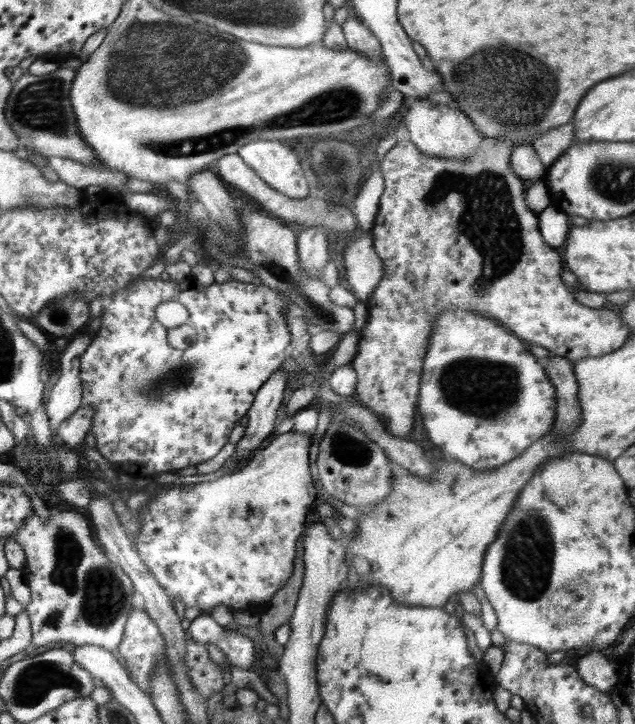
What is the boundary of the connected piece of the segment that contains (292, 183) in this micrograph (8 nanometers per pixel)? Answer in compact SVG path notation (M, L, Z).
M280 141L250 142L237 153L270 188L288 198L306 198L309 195L311 184L306 182L302 163L292 149Z

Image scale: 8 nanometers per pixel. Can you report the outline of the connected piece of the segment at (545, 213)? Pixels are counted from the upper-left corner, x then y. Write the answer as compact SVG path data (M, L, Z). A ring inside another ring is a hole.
M550 204L537 216L540 233L548 246L556 250L566 243L569 230L572 227L568 215L558 209L556 205Z

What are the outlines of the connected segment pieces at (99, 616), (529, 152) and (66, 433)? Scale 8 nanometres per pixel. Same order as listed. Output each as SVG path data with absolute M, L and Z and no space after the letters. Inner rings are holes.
M64 508L54 512L48 518L40 518L36 512L24 522L24 526L12 539L24 549L26 564L22 568L24 578L31 590L31 598L26 610L31 622L32 639L28 650L34 652L39 646L50 642L70 642L76 646L100 646L106 650L116 650L122 635L126 619L130 617L134 586L124 574L122 567L102 554L95 536L92 536L92 524L81 510Z
M526 143L514 145L510 157L510 168L527 183L540 180L546 176L547 172L534 148Z
M88 404L80 405L75 413L72 413L66 420L60 421L58 429L56 429L59 441L66 447L76 450L90 432L92 417L94 417L94 410Z

